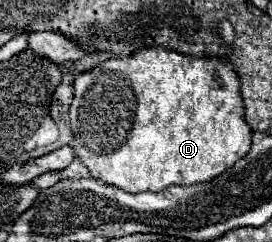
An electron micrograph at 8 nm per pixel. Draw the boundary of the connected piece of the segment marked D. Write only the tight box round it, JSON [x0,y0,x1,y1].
[70,47,252,193]

